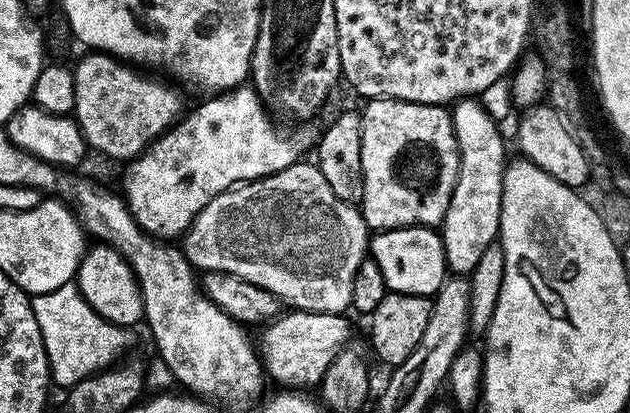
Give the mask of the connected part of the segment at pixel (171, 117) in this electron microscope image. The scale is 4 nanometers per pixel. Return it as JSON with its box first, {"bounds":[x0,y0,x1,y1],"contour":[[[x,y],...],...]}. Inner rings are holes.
{"bounds":[73,50,184,162],"contour":[[[94,50],[86,53],[79,60],[79,65],[74,65],[75,73],[75,110],[73,119],[79,125],[81,134],[87,140],[88,149],[92,153],[100,152],[111,160],[130,162],[142,154],[162,132],[173,127],[175,121],[184,115],[183,96],[174,83],[166,79],[158,80],[158,75],[148,74],[138,67],[132,66],[115,56],[108,56],[105,52]]]}

